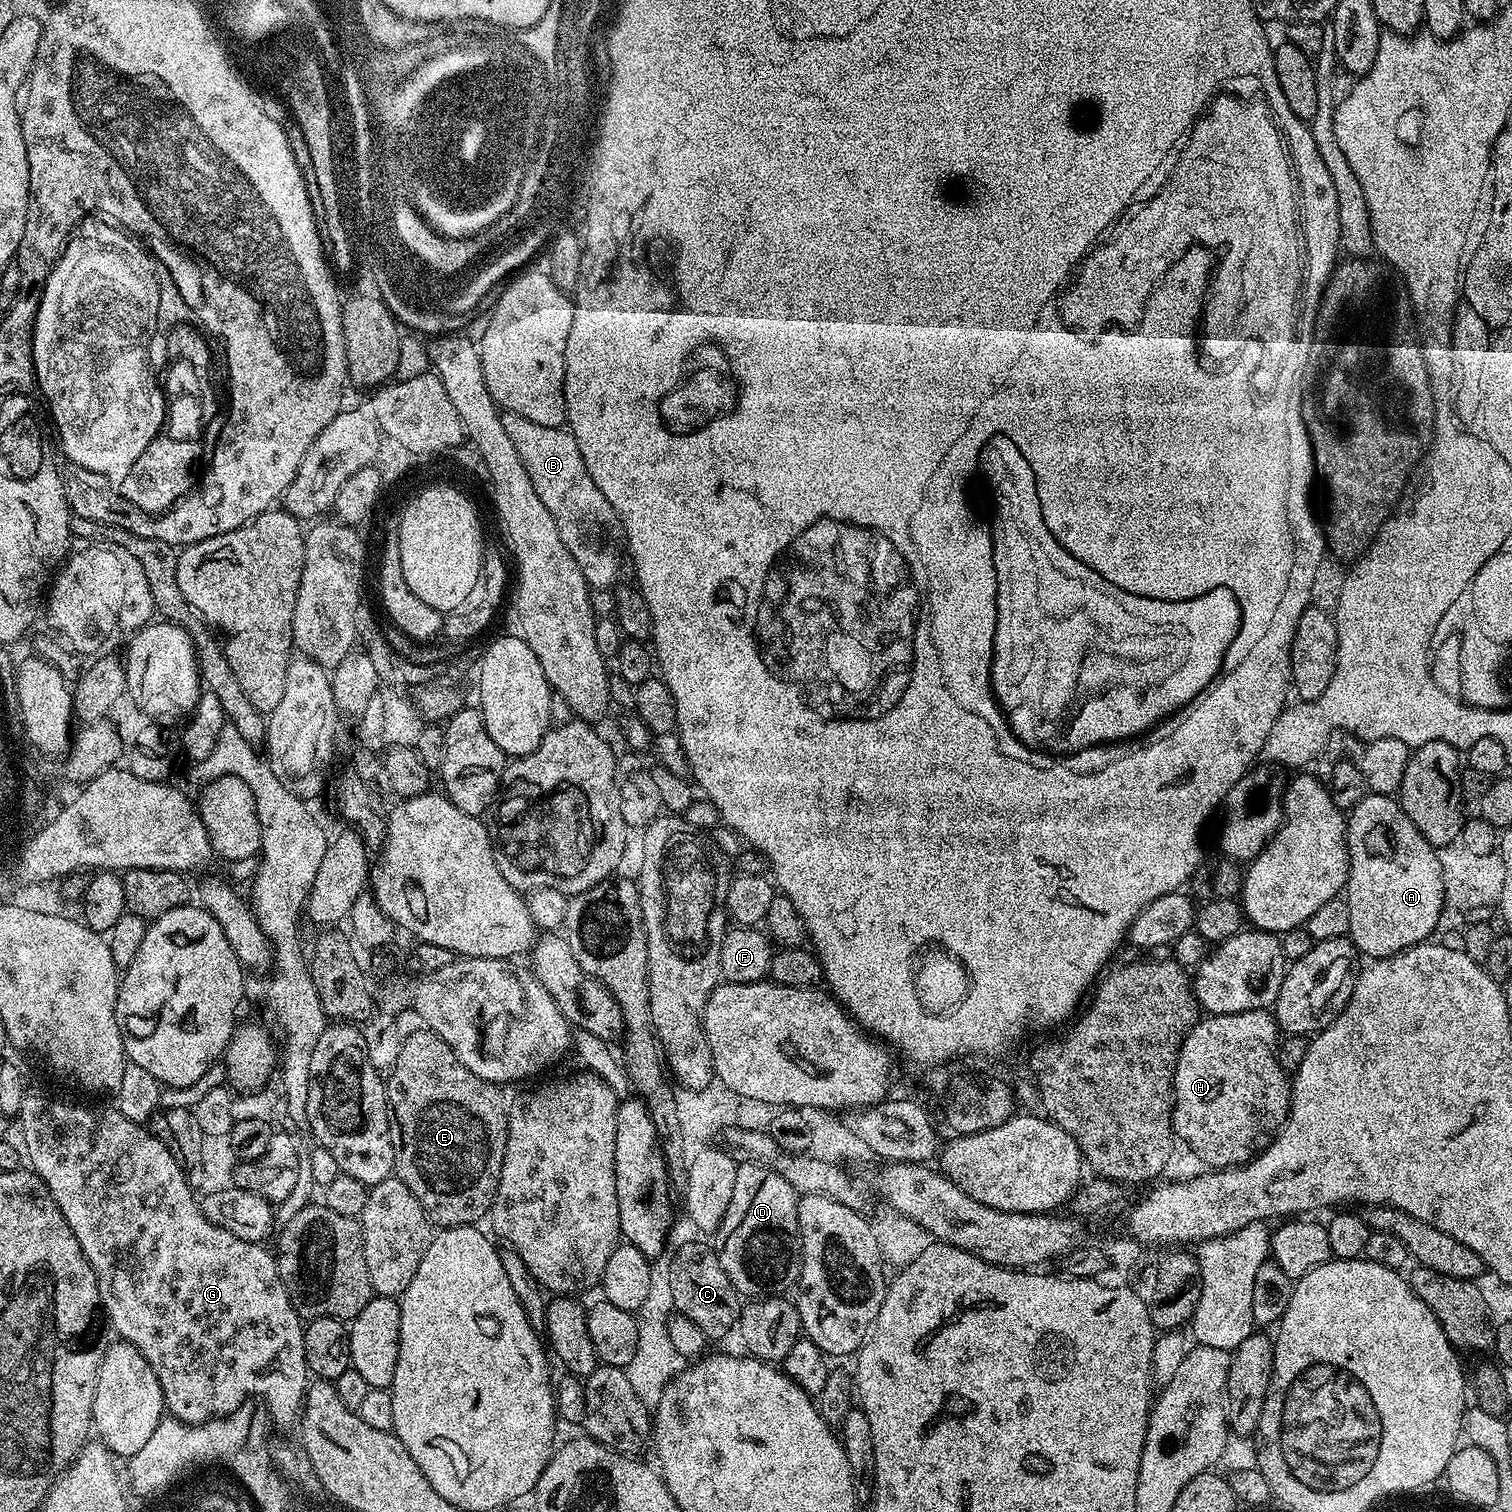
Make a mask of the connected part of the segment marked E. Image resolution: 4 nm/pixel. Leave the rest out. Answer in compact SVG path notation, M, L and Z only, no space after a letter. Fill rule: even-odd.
M427 1030L419 1031L410 1033L406 1038L405 1036L403 1037L397 1061L394 1062L391 1071L386 1076L392 1149L394 1150L394 1162L392 1163L394 1176L395 1179L401 1180L406 1185L410 1190L410 1194L414 1194L414 1198L418 1198L418 1202L424 1207L424 1212L428 1215L429 1224L440 1230L472 1226L480 1222L476 1220L482 1219L483 1216L485 1219L492 1211L492 1203L496 1197L498 1182L502 1174L502 1162L506 1154L509 1105L504 1104L504 1096L500 1093L503 1091L497 1085L488 1080L478 1078L478 1074L472 1073L471 1070L466 1070L466 1066L462 1066L462 1062L458 1062L458 1054L454 1054L454 1050L450 1050L450 1046L446 1046L446 1042L441 1036L435 1036L433 1032Z

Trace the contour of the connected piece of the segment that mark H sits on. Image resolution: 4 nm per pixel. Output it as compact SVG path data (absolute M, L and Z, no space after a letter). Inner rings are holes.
M1259 1008L1258 1010L1246 1010L1238 1014L1222 1014L1214 1016L1205 1015L1196 1021L1195 1026L1188 1032L1188 1037L1182 1042L1182 1050L1178 1054L1176 1063L1176 1073L1172 1083L1172 1130L1177 1141L1185 1140L1188 1148L1197 1156L1198 1159L1212 1170L1227 1170L1237 1168L1240 1164L1247 1164L1249 1160L1259 1156L1265 1148L1272 1142L1272 1137L1279 1132L1284 1124L1292 1106L1292 1086L1289 1073L1282 1070L1282 1066L1276 1057L1278 1047L1278 1029L1276 1026L1276 1017L1271 1011Z

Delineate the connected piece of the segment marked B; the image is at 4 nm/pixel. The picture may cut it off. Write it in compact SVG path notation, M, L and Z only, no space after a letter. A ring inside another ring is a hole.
M511 412L506 434L519 448L523 457L521 464L526 466L526 474L530 474L534 490L538 490L538 498L542 498L546 510L554 514L558 534L562 534L566 550L574 554L574 562L578 562L589 589L611 589L617 583L620 559L626 556L624 526L614 506L606 502L606 494L602 494L594 478L590 478L590 470L586 470L586 462L582 462L582 450L578 450L578 442L572 433L564 426L538 426L530 422L530 418Z

